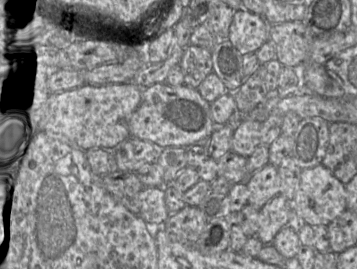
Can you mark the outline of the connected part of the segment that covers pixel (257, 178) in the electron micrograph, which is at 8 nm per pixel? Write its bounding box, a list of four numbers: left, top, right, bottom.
[245,164,280,210]

